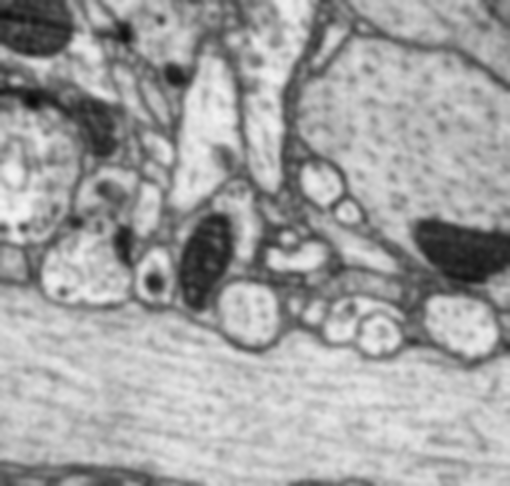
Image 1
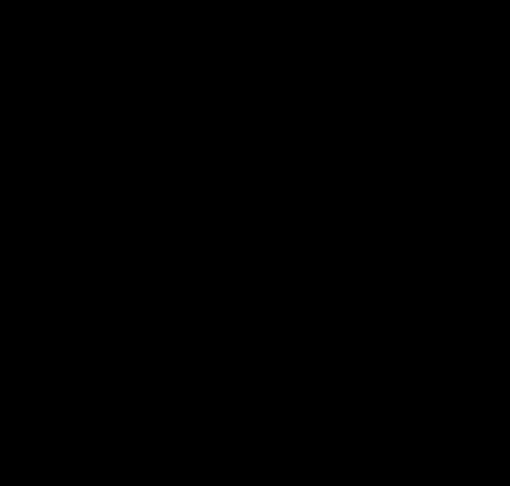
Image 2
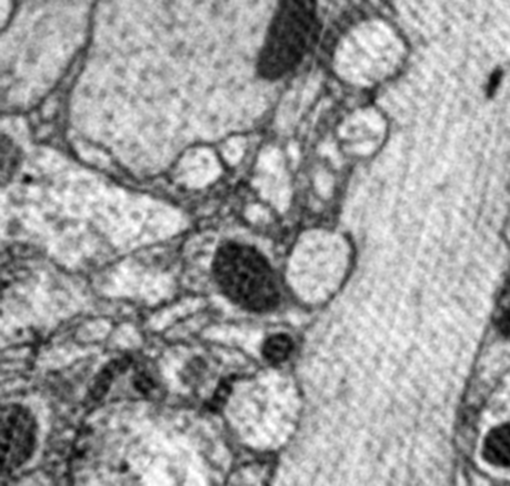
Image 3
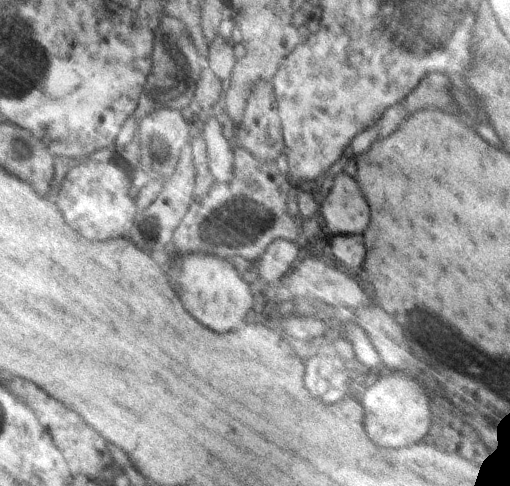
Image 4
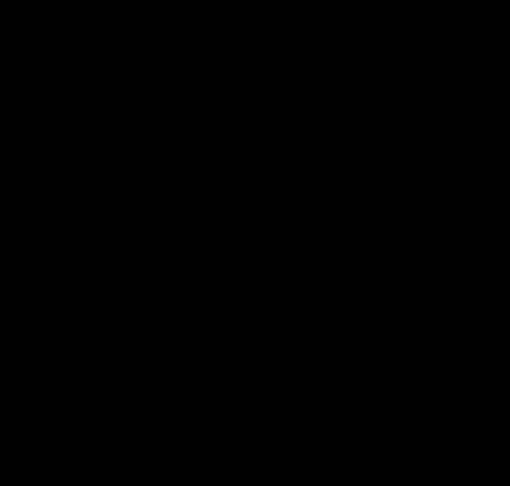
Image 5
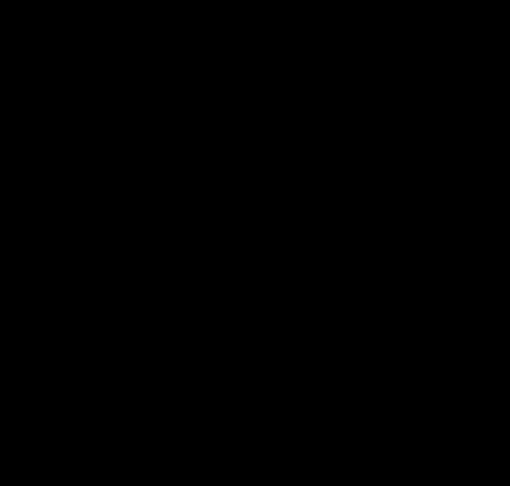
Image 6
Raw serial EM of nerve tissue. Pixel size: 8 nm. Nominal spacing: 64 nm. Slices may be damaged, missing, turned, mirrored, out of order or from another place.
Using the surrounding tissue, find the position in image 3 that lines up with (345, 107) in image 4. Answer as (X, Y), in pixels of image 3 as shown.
(97, 200)

